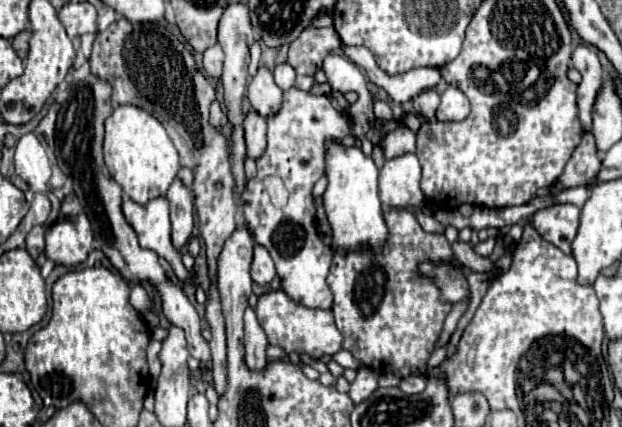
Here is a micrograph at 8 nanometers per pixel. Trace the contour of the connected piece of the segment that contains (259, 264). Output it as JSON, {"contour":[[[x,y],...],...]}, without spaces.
{"contour":[[[261,245],[253,247],[253,263],[251,263],[251,277],[257,285],[265,287],[275,277],[275,265],[269,251]]]}

